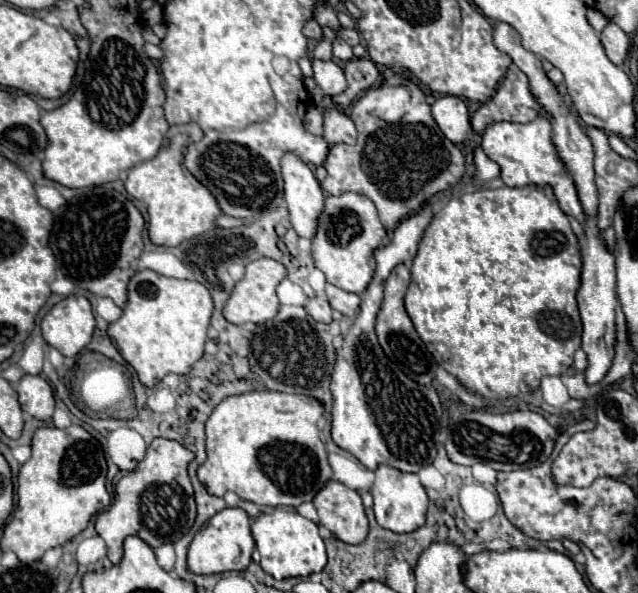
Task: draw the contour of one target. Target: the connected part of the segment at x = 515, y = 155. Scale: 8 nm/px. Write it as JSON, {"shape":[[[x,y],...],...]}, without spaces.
{"shape":[[[538,115],[530,123],[490,123],[482,133],[482,149],[490,161],[500,167],[500,179],[508,187],[524,187],[524,185],[550,185],[554,195],[562,207],[562,211],[574,217],[580,225],[584,225],[586,215],[582,211],[578,191],[570,171],[564,161],[558,157],[558,151],[552,143],[552,121],[546,115]]]}

